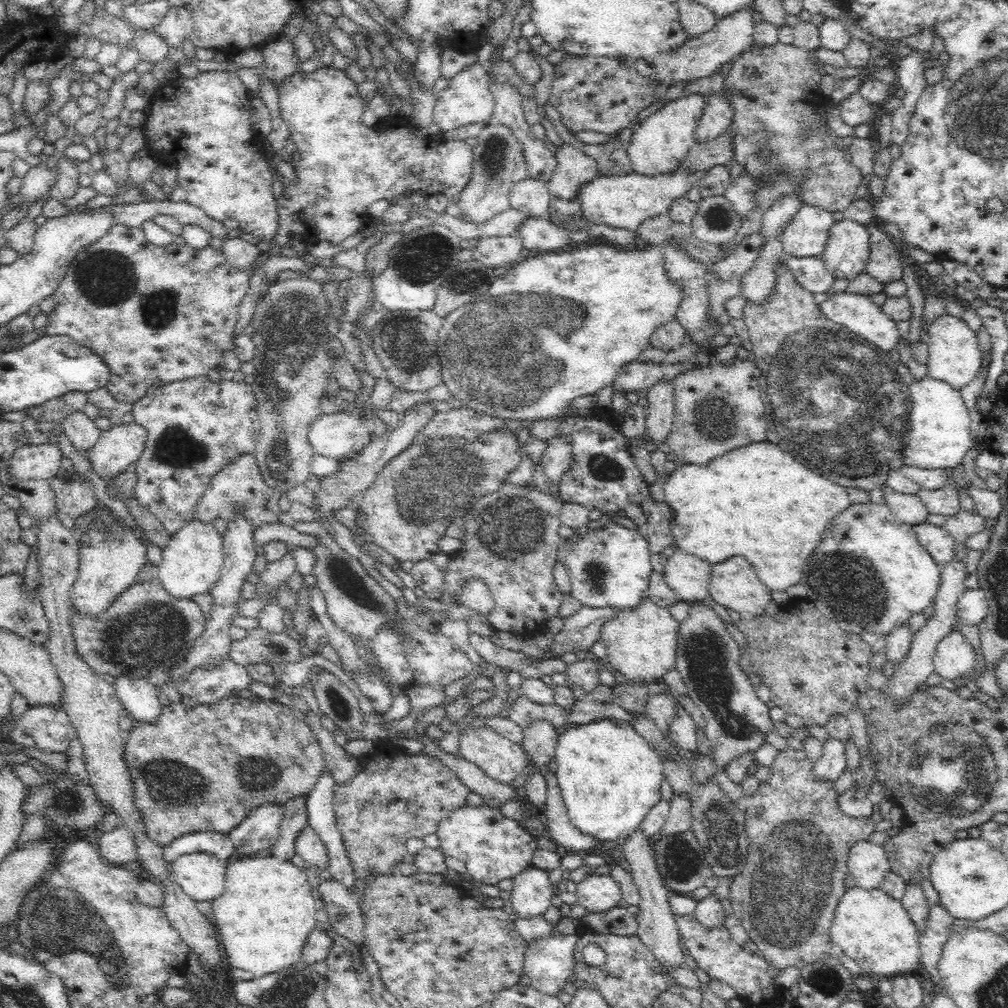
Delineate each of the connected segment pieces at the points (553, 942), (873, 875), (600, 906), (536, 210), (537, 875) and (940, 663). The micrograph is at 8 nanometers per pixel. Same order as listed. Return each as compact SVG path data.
M555 927L548 938L526 942L522 978L528 980L528 986L543 996L558 997L562 994L564 985L570 983L570 978L574 974L574 968L576 968L574 946L576 944L577 936L575 934L568 934L568 936L561 934Z
M868 840L854 842L848 850L848 874L864 890L879 888L890 871L889 858L880 845Z
M592 873L577 884L575 892L578 904L587 912L604 912L618 904L622 898L619 882L612 875Z
M526 178L511 187L508 194L510 207L525 217L549 218L550 193L545 182Z
M532 863L513 876L511 899L513 912L522 918L540 916L551 906L555 885L549 881L547 870Z
M960 631L946 635L935 648L933 667L942 680L965 678L976 666L976 654Z

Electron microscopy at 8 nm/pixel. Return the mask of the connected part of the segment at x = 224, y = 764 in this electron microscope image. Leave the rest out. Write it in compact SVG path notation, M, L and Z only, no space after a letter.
M233 695L208 705L186 706L182 701L164 702L162 712L158 714L158 718L154 718L154 722L136 722L125 745L123 757L135 786L135 806L145 820L145 831L148 838L156 841L160 846L166 847L176 838L192 832L212 831L228 835L234 826L238 826L238 823L242 822L242 819L246 818L251 810L256 810L258 806L266 803L283 806L290 802L290 799L306 796L314 788L318 779L322 778L325 758L319 745L318 736L304 720L294 716L290 709L291 707L276 702L274 699L248 699Z

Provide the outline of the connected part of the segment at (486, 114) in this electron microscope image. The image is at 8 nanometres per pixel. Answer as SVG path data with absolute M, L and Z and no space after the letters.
M478 63L466 65L454 76L448 78L448 84L436 94L432 124L438 124L440 132L468 124L476 124L491 119L494 109L494 97L488 89L488 74L485 66Z

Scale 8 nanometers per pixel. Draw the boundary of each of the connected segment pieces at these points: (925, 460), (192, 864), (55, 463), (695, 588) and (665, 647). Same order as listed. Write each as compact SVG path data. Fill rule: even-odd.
M922 377L907 385L910 397L910 422L907 422L903 455L904 465L922 469L952 469L962 463L970 450L970 415L960 391L947 382Z
M208 852L190 853L179 856L171 864L171 871L176 882L183 888L183 891L196 902L200 900L213 901L218 898L225 889L226 863Z
M25 444L11 455L8 464L9 474L19 482L48 481L58 475L58 469L61 468L61 458L58 445Z
M677 547L674 554L667 558L666 568L662 572L666 585L685 603L700 602L709 598L710 574L711 564L709 562L692 556Z
M645 597L634 609L617 610L612 619L600 628L599 642L606 648L607 659L612 666L624 674L629 683L648 682L660 678L666 670L674 667L674 650L679 621L666 608L661 608Z

